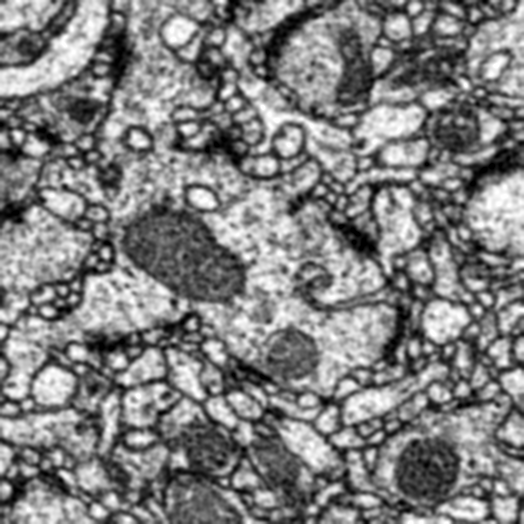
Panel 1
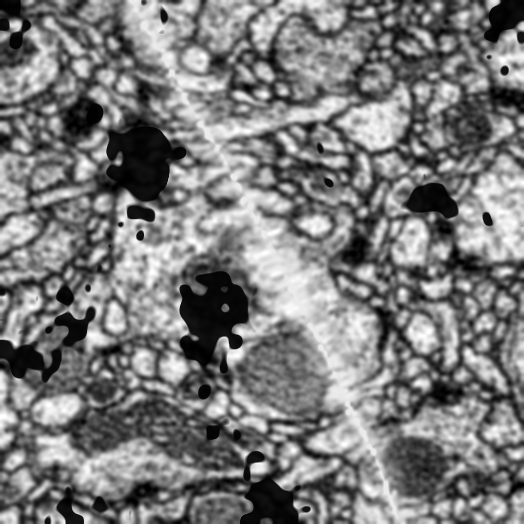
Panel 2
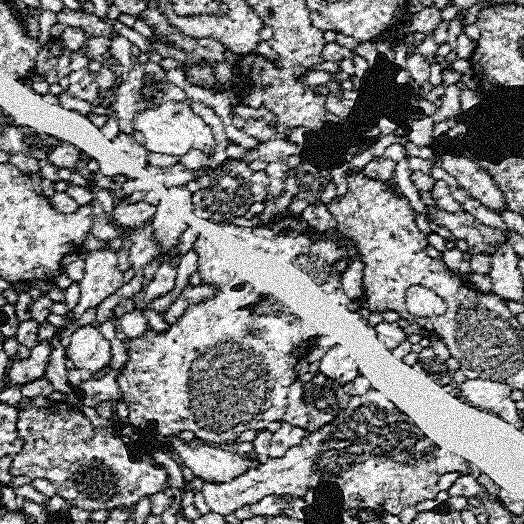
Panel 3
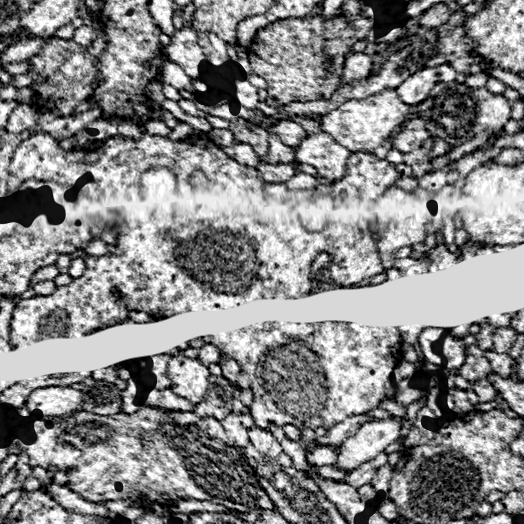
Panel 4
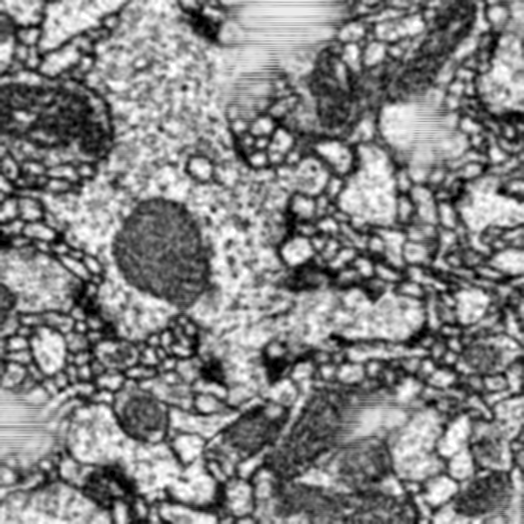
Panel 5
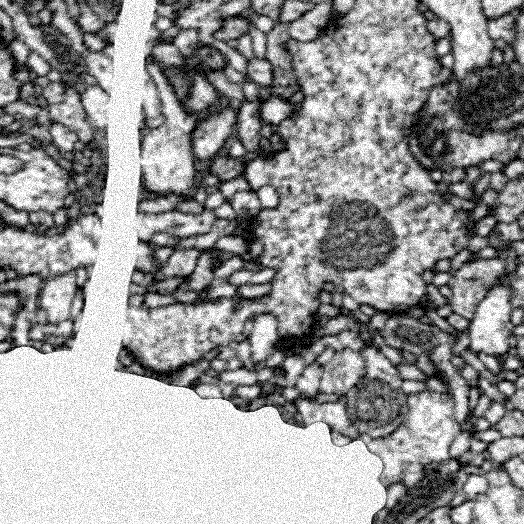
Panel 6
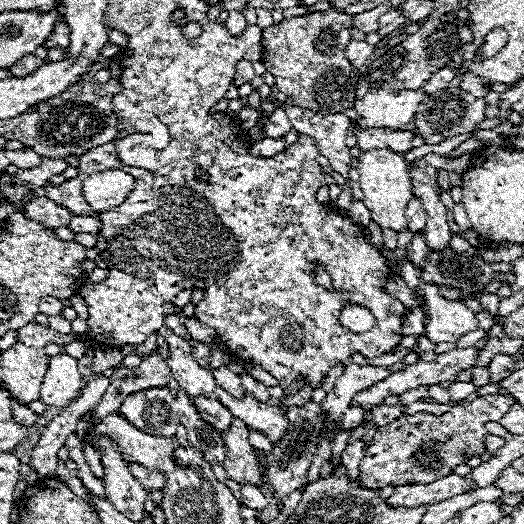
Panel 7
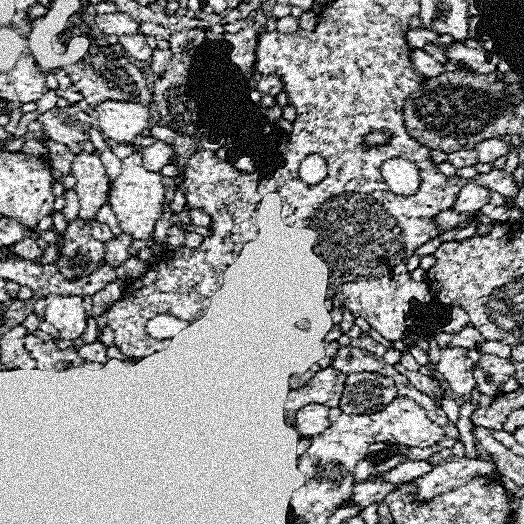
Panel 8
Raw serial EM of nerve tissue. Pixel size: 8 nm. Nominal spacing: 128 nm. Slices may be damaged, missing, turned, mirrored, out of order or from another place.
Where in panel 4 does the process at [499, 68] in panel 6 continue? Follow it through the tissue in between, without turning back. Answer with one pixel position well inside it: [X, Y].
[66, 72]

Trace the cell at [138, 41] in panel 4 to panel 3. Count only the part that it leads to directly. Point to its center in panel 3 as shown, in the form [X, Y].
[377, 9]

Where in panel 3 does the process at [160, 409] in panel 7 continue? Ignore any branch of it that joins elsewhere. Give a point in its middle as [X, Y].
[360, 385]

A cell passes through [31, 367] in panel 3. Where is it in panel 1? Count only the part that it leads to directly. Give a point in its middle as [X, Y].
[514, 382]

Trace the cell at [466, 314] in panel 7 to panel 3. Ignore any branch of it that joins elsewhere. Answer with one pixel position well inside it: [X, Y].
[88, 350]

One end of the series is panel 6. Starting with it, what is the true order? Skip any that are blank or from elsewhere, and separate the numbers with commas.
6, 5, 8, 7, 1, 4, 2, 3

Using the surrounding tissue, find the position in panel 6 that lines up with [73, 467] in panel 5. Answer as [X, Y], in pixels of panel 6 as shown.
[456, 458]

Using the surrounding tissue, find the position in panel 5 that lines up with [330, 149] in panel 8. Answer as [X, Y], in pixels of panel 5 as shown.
[182, 154]

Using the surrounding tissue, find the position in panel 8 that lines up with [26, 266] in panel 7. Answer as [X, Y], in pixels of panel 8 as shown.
[481, 263]

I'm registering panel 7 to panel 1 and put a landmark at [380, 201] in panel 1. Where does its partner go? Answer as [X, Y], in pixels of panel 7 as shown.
[374, 185]

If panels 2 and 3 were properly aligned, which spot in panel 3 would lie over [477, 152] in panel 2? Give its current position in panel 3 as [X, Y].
[33, 165]

